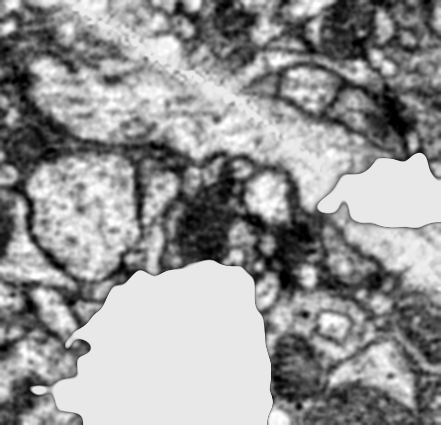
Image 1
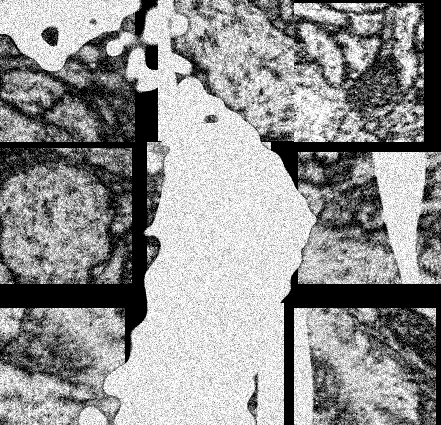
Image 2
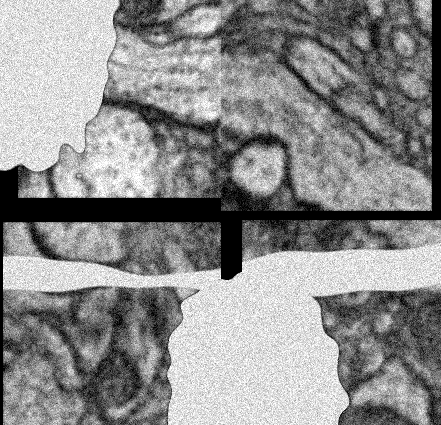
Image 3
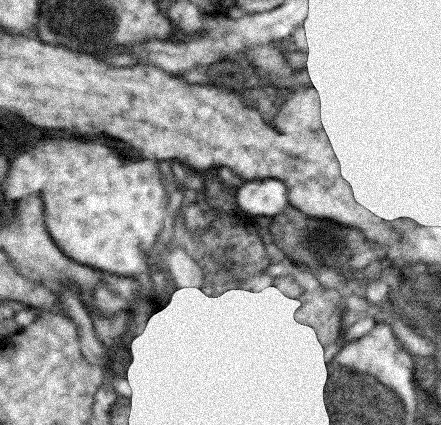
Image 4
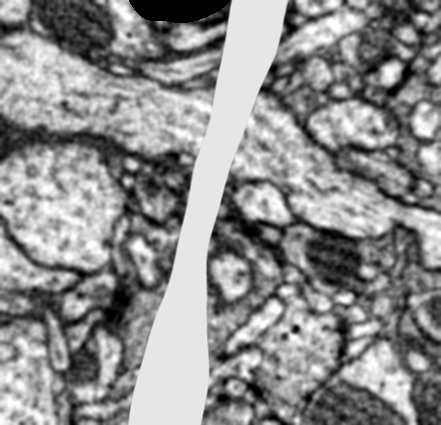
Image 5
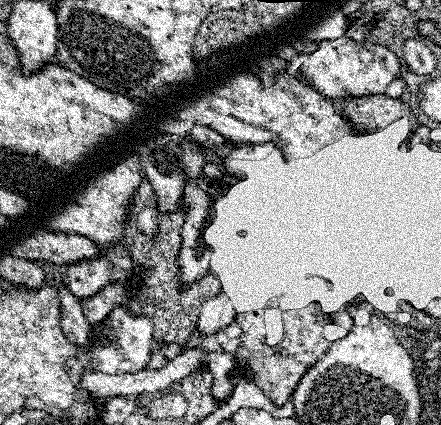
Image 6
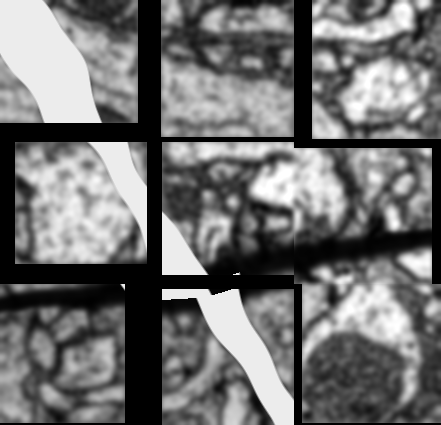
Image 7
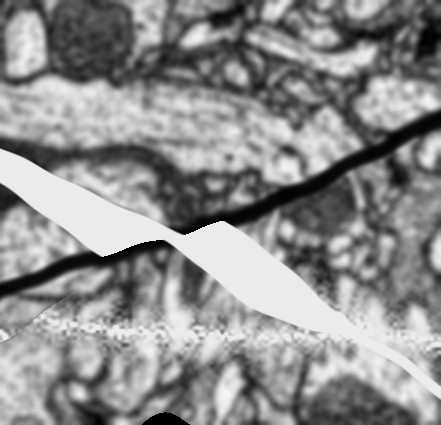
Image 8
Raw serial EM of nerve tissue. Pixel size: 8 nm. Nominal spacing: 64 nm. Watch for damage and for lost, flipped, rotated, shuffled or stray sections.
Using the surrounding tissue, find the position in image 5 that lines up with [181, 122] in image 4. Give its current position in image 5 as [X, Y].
[171, 118]

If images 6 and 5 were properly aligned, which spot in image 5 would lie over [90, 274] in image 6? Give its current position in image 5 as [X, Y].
[78, 305]

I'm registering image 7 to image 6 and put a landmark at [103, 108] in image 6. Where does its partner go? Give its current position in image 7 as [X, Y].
[87, 32]

